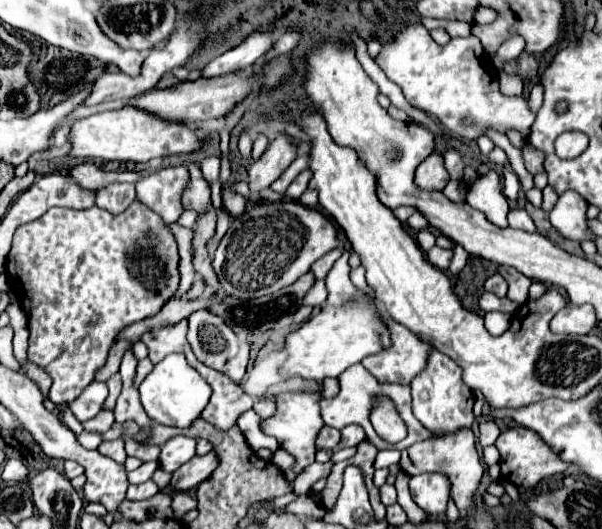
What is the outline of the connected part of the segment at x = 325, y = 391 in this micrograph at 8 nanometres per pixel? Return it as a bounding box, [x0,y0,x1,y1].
[321,378,339,398]

